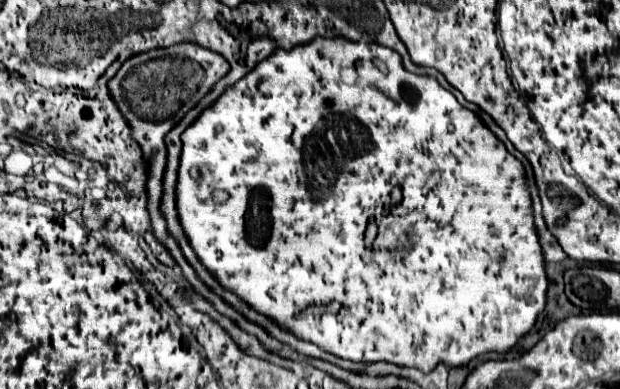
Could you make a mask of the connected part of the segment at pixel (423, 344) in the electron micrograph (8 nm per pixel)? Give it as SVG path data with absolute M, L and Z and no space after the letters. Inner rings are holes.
M316 37L316 41L296 45L288 51L278 47L268 59L260 61L252 73L226 87L226 91L198 115L180 139L182 153L176 181L176 211L188 243L206 271L254 311L274 319L280 329L318 345L326 353L356 363L388 361L398 367L414 367L422 373L432 373L440 363L454 369L482 353L508 353L514 349L536 325L538 315L546 307L550 281L532 217L532 199L522 163L508 153L504 143L492 135L484 121L474 111L464 109L456 97L436 81L436 77L422 77L406 71L400 55L384 45L348 41L346 37ZM396 185L402 189L402 201L384 215L384 207L390 203L390 191ZM218 189L228 193L224 203L214 201L214 191ZM372 217L378 223L378 235L372 249L368 249L364 243L364 229ZM330 301L340 301L342 307L324 315L306 311L310 305L326 305Z

